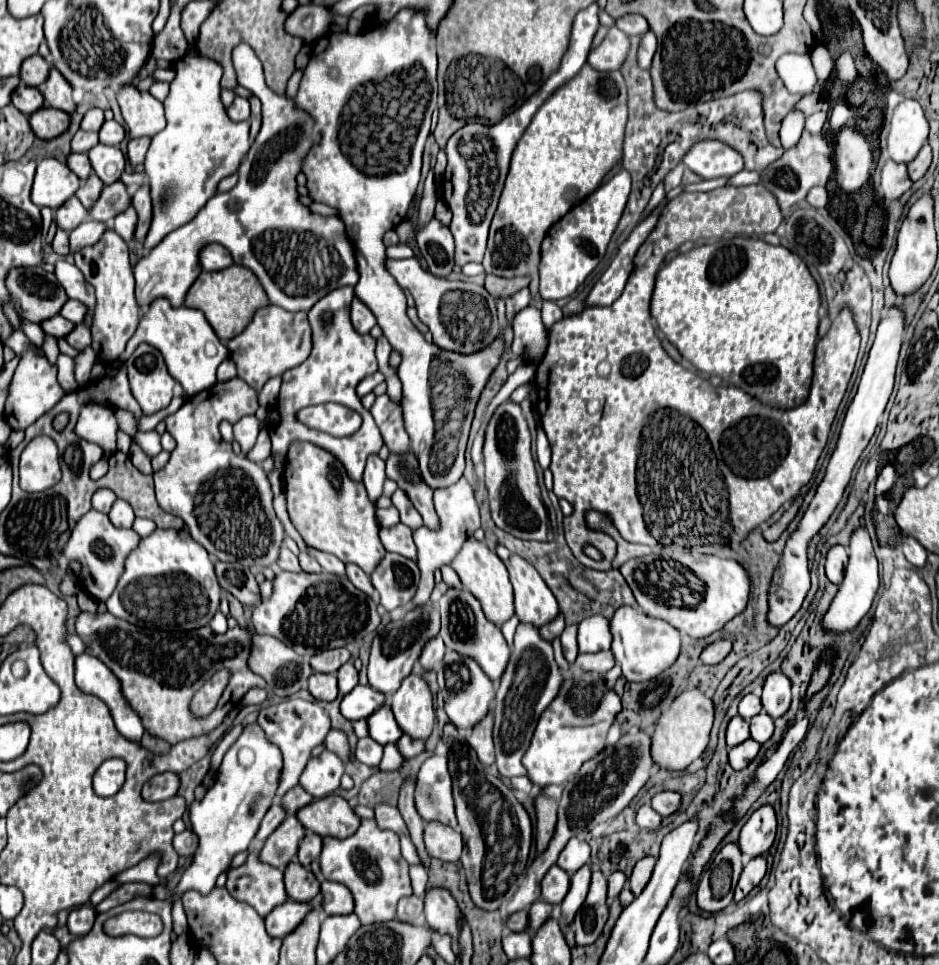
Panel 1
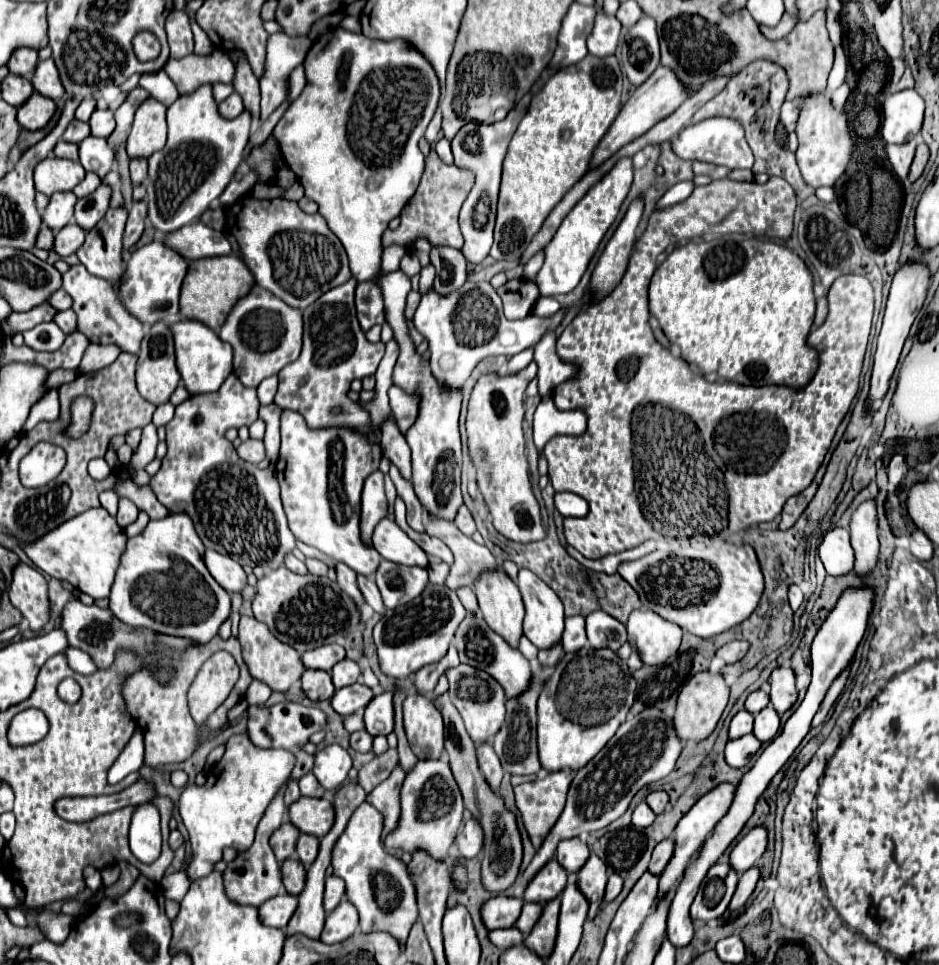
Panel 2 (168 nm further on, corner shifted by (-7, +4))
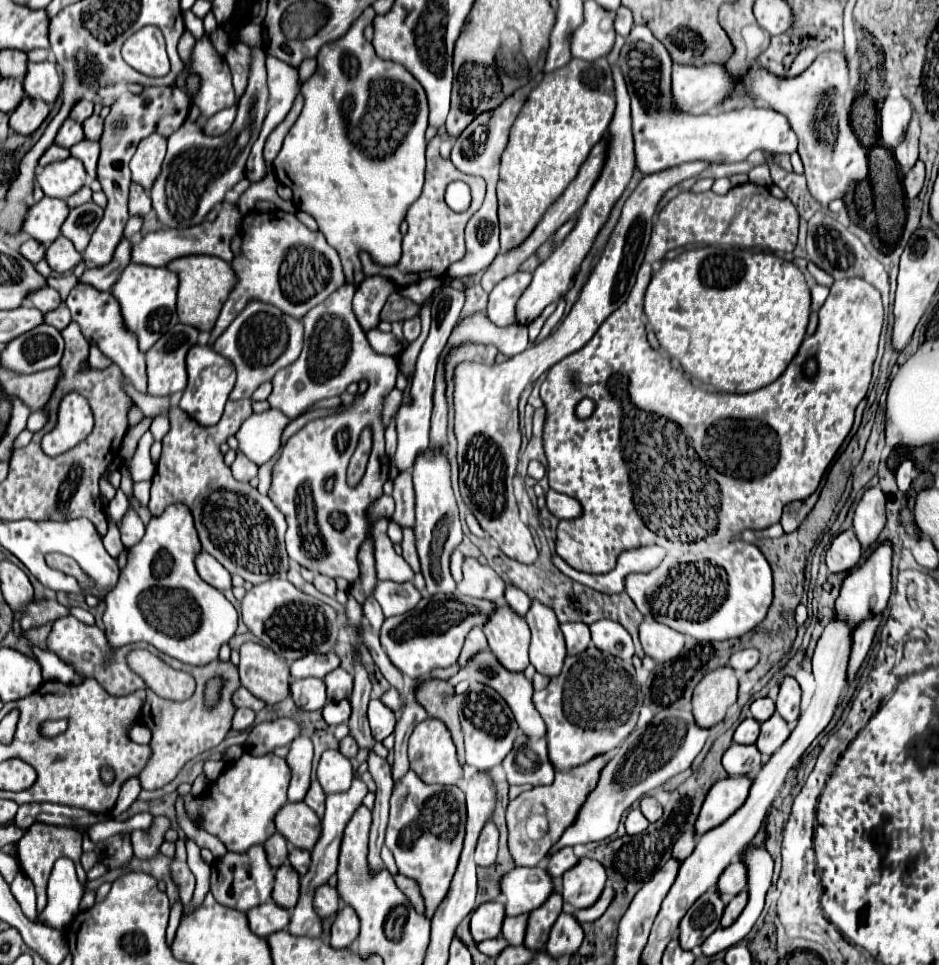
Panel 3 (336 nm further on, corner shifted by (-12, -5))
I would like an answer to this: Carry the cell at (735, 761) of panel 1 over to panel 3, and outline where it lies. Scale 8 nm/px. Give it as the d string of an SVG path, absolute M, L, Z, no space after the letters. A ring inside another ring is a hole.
M732 744L730 750L726 750L722 756L722 766L730 776L744 776L762 766L762 754L758 754L758 748L754 744Z

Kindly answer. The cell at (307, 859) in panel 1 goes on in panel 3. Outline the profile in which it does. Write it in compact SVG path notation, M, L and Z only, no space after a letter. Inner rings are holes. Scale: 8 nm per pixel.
M290 848L288 860L290 860L292 868L294 868L300 876L304 876L306 870L310 868L310 852L306 852L306 850L302 850L302 848Z

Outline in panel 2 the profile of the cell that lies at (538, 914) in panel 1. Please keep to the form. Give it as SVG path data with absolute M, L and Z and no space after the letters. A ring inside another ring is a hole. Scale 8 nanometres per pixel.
M525 903L523 911L521 911L521 915L519 915L519 919L515 921L513 927L517 927L523 933L523 937L527 937L529 929L533 929L533 925L537 923L537 917L541 915L541 909L543 907L537 905L537 903Z

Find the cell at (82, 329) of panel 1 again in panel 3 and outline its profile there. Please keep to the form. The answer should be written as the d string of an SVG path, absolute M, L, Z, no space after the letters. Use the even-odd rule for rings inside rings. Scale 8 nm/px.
M62 304L58 310L46 314L46 324L54 326L56 330L64 330L70 322L72 322L72 318L70 318L70 310L68 310L64 304Z

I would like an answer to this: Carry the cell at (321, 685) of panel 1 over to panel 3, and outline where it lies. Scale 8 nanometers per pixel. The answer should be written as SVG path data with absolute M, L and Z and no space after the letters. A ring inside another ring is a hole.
M304 678L304 680L294 680L290 684L292 698L296 706L302 710L322 710L326 706L326 684L320 678Z

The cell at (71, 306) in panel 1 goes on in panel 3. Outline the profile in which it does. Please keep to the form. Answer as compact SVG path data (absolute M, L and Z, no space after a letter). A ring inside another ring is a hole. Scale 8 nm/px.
M42 288L28 296L28 304L38 308L40 312L50 312L50 310L56 310L62 304L62 300L54 288Z

